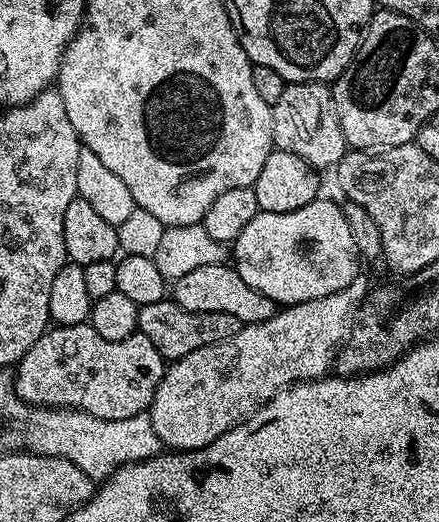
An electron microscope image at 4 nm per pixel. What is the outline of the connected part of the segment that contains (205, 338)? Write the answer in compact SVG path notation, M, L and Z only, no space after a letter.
M173 299L138 306L137 332L143 333L152 342L152 347L156 347L156 351L160 351L163 359L170 363L179 361L181 357L200 347L236 335L236 331L240 331L242 326L242 321L236 319L236 315L228 315L224 311L188 311Z

